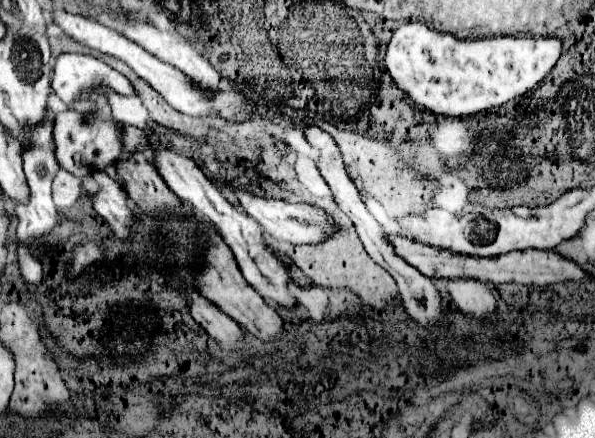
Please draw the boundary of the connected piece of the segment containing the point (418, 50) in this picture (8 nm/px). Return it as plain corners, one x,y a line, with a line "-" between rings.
421,23
415,27
399,27
387,47
383,59
385,69
391,73
393,81
401,91
405,91
417,105
441,113
441,115
473,115
479,111
489,111
491,107
501,107
503,103
517,99
531,91
543,77
553,69
561,55
559,37
491,37
487,41
461,41
453,35
437,33

